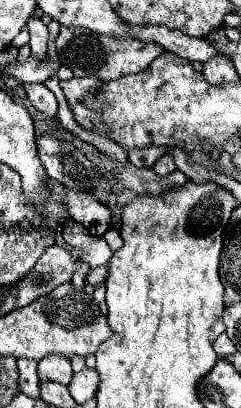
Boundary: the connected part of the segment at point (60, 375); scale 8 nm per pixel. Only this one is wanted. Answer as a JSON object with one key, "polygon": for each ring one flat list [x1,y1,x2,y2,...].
{"polygon":[[46,356,38,362,38,376,42,382,68,384,72,378,70,360,64,356]]}

